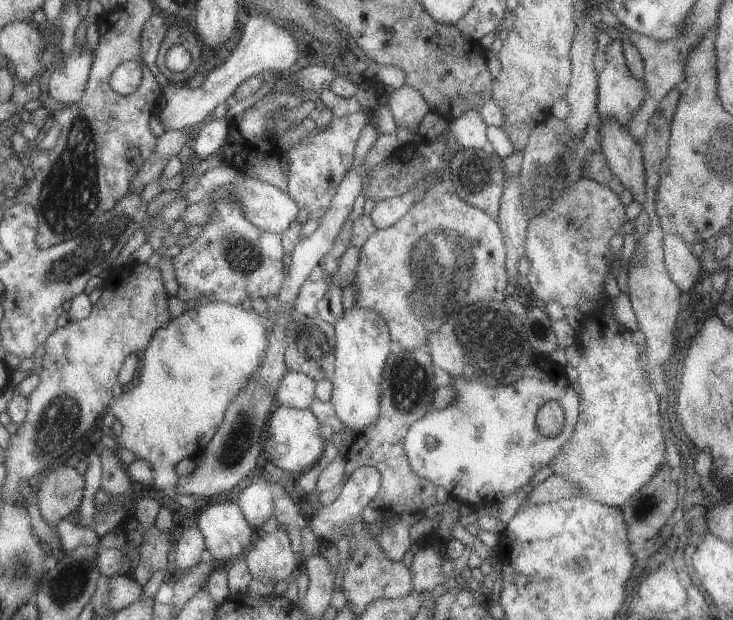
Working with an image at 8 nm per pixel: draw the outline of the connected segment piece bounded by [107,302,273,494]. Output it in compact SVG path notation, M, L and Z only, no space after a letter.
M203 302L189 306L181 316L151 336L149 344L141 352L137 384L127 386L129 390L113 398L107 410L117 418L117 422L121 422L121 434L115 436L117 446L127 448L137 456L137 460L145 460L151 466L153 484L149 488L153 492L161 494L165 486L175 486L177 464L183 458L195 458L207 446L213 434L217 434L227 402L235 396L235 392L239 392L241 386L247 384L249 376L257 372L267 348L267 332L271 328L273 322L269 312L259 316L253 310L243 310L241 306Z

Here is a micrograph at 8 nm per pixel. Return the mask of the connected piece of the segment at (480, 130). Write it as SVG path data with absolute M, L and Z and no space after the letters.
M467 110L455 120L449 120L449 134L461 150L487 148L487 124L479 118L477 110Z

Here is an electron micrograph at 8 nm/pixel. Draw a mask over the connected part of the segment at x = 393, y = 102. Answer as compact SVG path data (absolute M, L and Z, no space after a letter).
M401 86L389 96L389 114L395 122L397 128L407 128L407 130L417 130L423 116L429 112L429 106L421 92L417 92L411 86Z

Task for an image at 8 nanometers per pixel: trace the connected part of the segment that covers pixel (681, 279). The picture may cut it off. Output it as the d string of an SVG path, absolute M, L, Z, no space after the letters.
M673 234L663 236L661 250L663 250L663 262L665 262L665 270L669 272L669 278L679 288L681 294L691 296L693 286L701 282L701 274L703 274L703 270L699 268L699 258L691 256L687 244Z

